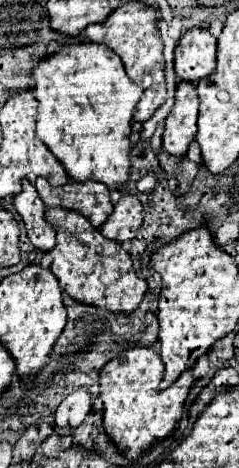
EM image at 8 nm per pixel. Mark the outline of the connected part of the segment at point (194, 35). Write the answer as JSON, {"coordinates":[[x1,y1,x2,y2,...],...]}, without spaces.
{"coordinates":[[194,27,176,47,174,71,182,81,196,83,216,71,216,39,210,31]]}

